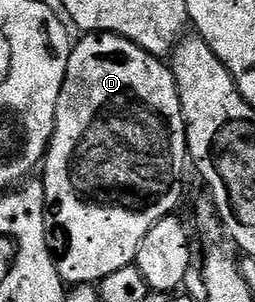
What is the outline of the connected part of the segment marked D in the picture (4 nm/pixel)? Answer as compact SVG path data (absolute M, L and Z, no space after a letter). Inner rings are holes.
M84 34L73 45L72 55L66 68L66 76L62 84L62 92L58 96L58 108L54 120L54 132L48 145L48 153L42 163L42 181L44 184L44 205L46 207L46 240L56 259L56 270L60 279L72 286L99 284L110 272L118 272L118 268L126 268L136 261L136 250L146 240L146 232L158 224L158 220L169 217L172 210L180 202L184 194L184 161L189 161L188 137L184 127L184 113L180 97L176 91L176 81L171 69L161 59L148 54L138 44L126 40L117 34Z

